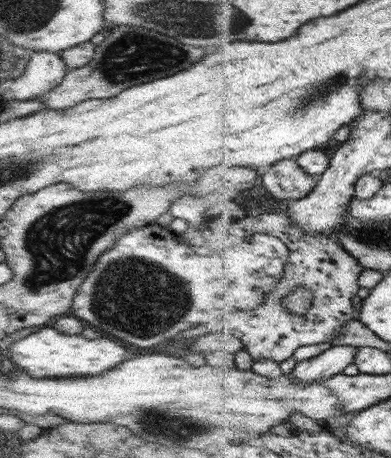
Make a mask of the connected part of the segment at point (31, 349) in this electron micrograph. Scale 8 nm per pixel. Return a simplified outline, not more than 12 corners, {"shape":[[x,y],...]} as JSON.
{"shape":[[51,324],[2,354],[39,379],[96,376],[132,350]]}

